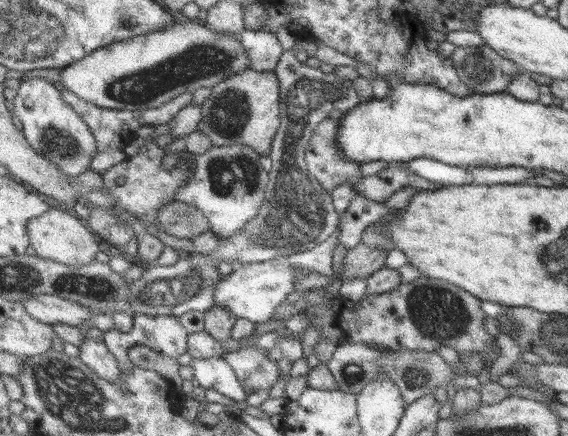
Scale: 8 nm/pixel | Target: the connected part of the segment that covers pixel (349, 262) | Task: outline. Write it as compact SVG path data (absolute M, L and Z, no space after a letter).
M360 242L356 247L348 249L343 264L343 267L345 267L343 275L336 274L335 276L339 277L342 281L353 278L365 280L372 273L384 267L383 264L385 259L387 259L387 254L388 251L386 250L369 247L367 243L362 244Z

